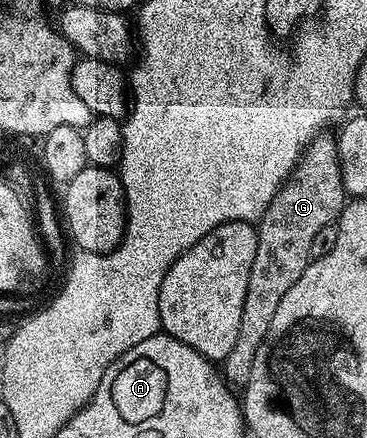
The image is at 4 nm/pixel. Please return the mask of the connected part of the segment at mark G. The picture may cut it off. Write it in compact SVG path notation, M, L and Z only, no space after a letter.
M329 133L316 135L301 154L301 159L297 163L297 168L293 170L293 174L277 190L277 195L271 201L265 216L256 224L255 261L251 265L251 277L247 277L247 297L243 297L243 313L239 320L238 336L234 348L221 361L222 376L230 386L243 387L250 379L255 354L259 351L263 338L267 337L267 329L271 329L271 321L276 311L279 310L279 304L283 302L283 296L289 292L291 285L295 285L295 281L299 281L299 277L303 277L303 269L307 269L311 261L311 237L315 237L315 233L319 233L323 225L336 223L346 202L347 196L341 180L341 158L337 152L337 140Z

